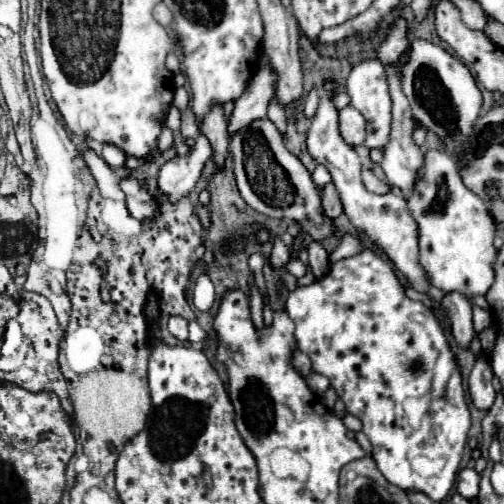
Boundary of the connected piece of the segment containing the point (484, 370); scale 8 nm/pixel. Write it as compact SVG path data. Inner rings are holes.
M479 357L469 375L469 393L477 409L489 409L495 401L493 389L493 369L489 357Z

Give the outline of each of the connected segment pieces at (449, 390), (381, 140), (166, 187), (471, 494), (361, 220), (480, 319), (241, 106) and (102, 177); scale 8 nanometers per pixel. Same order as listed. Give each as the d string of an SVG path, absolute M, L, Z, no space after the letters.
M365 249L359 255L353 255L349 259L341 259L337 263L331 265L329 273L321 279L317 279L315 283L307 285L307 287L297 287L295 291L289 293L287 297L287 315L293 319L295 323L295 343L297 349L303 351L311 363L313 363L313 371L325 375L331 381L331 387L337 391L337 395L343 399L347 413L355 415L361 419L363 423L363 433L369 437L371 445L373 445L373 459L377 463L377 469L383 473L383 477L393 483L395 487L399 487L401 491L409 493L409 491L419 491L425 493L431 501L443 501L449 497L457 471L459 471L459 461L467 443L467 433L469 433L469 425L471 425L471 417L469 417L469 409L463 397L463 387L461 387L461 371L459 365L449 349L449 341L441 329L439 319L435 317L435 313L431 309L427 309L421 301L411 301L405 297L403 285L399 283L399 279L393 273L393 265L379 257L375 251Z
M369 59L353 67L347 77L347 95L351 97L351 107L355 107L367 121L367 137L365 147L383 149L389 141L389 125L391 125L391 97L385 79L385 67L379 59Z
M199 135L187 155L175 155L159 171L159 191L171 201L187 195L201 177L203 165L213 157L213 147L205 135Z
M463 469L457 481L457 493L465 499L475 499L479 493L479 473L475 469Z
M329 81L329 83L325 83L325 91L321 91L321 103L311 121L309 135L307 135L309 153L313 155L313 159L317 163L323 163L329 169L329 173L333 175L333 183L341 195L343 209L345 209L345 215L349 217L351 225L357 231L365 233L395 263L395 267L407 277L409 285L415 291L429 293L429 281L425 277L425 271L417 263L417 251L419 251L417 223L409 215L407 203L401 195L393 195L393 193L375 195L365 189L365 185L361 181L361 159L355 153L355 149L351 145L347 145L343 141L343 137L339 135L339 119L337 119L337 109L333 105L333 87L335 87L335 83Z
M475 305L473 307L473 325L475 325L475 331L479 335L483 329L487 329L491 325L491 315L485 309L481 309L481 307Z
M271 65L261 67L251 83L247 85L247 91L235 101L235 109L229 117L229 127L227 135L235 135L235 131L247 127L247 123L253 123L255 119L263 119L267 115L267 105L269 99L273 97L273 89L277 83L277 75Z
M93 149L85 151L83 153L83 159L89 165L89 169L91 169L91 173L93 173L93 177L97 181L99 191L101 191L103 197L109 197L109 199L125 199L125 195L123 195L123 191L119 187L119 181L121 181L119 175L111 167L107 167L107 163Z

